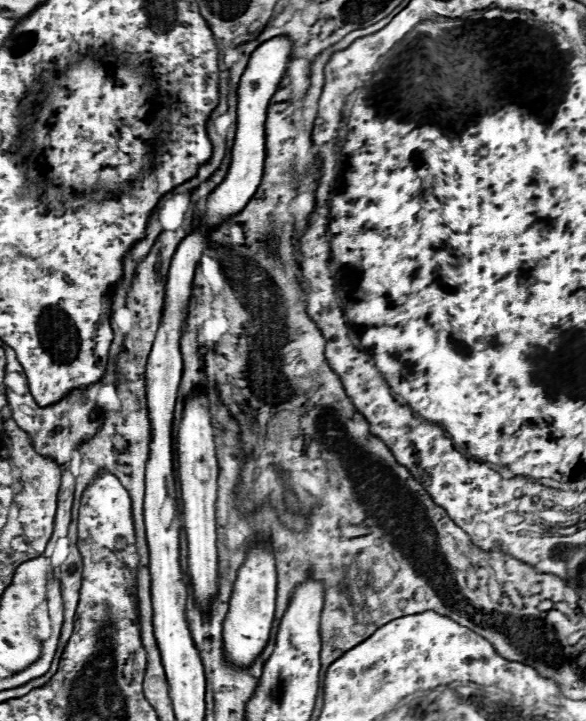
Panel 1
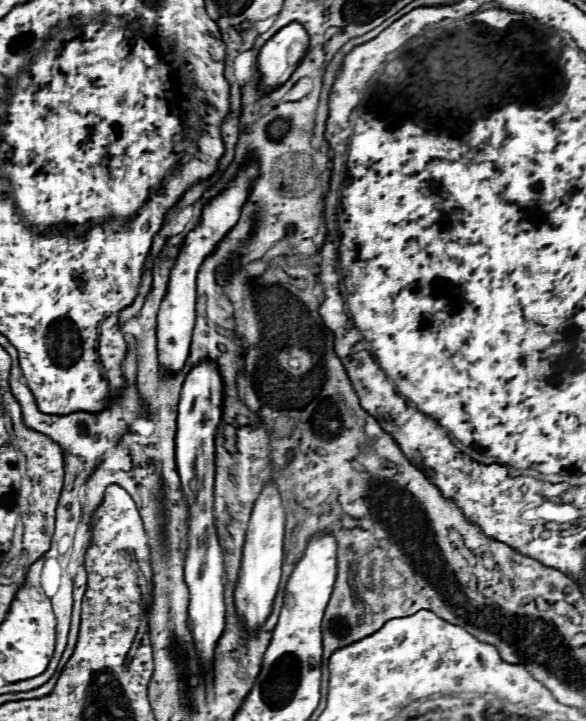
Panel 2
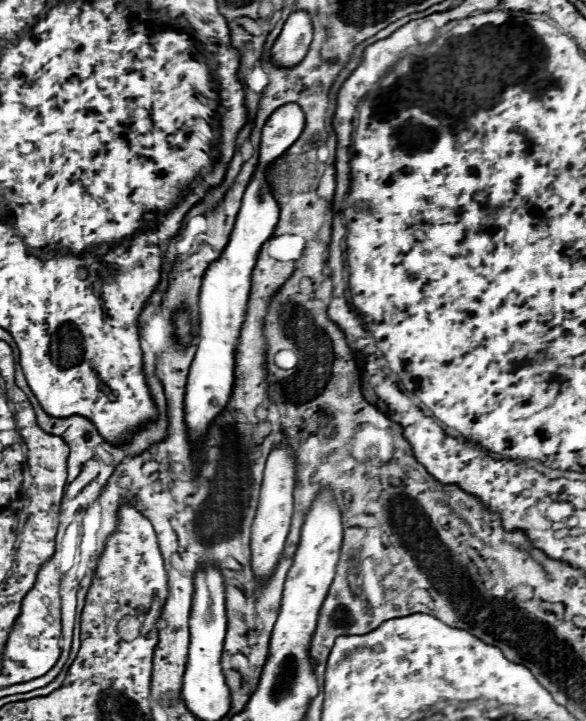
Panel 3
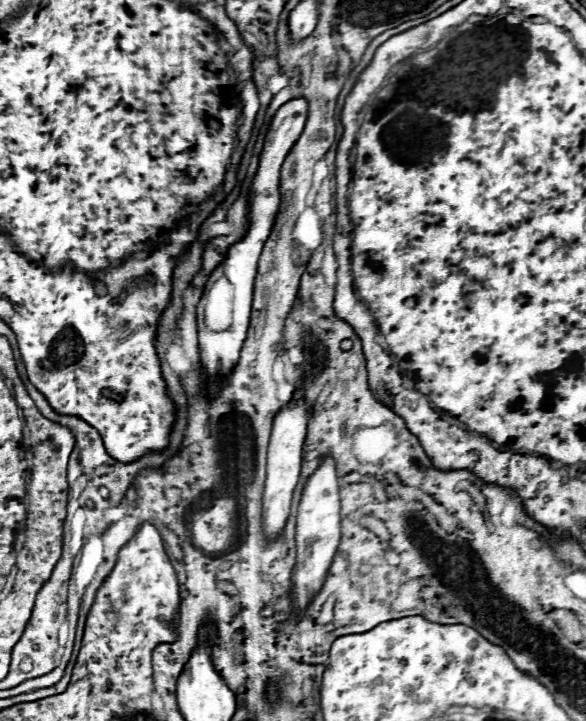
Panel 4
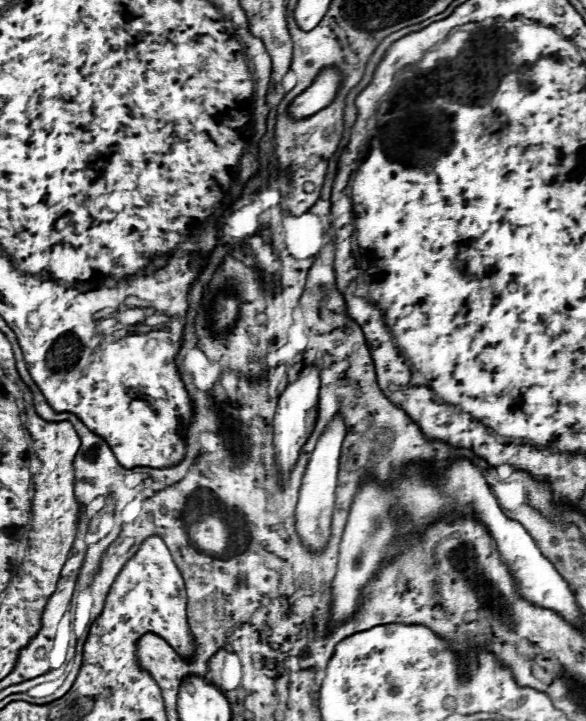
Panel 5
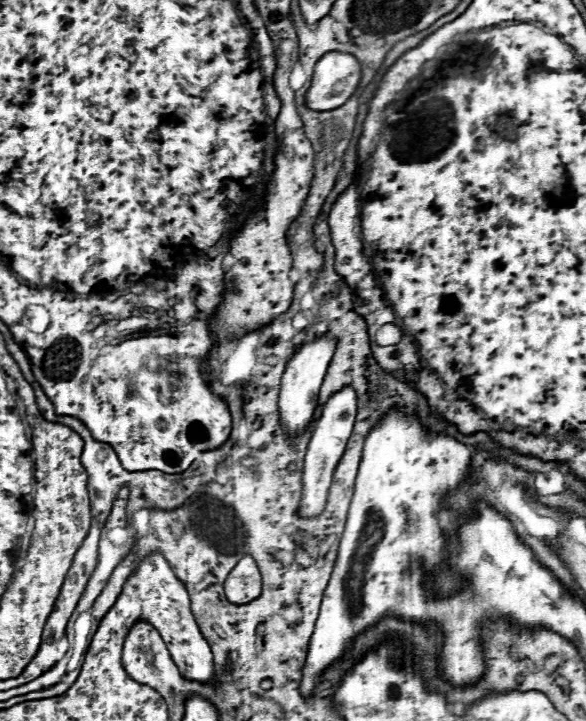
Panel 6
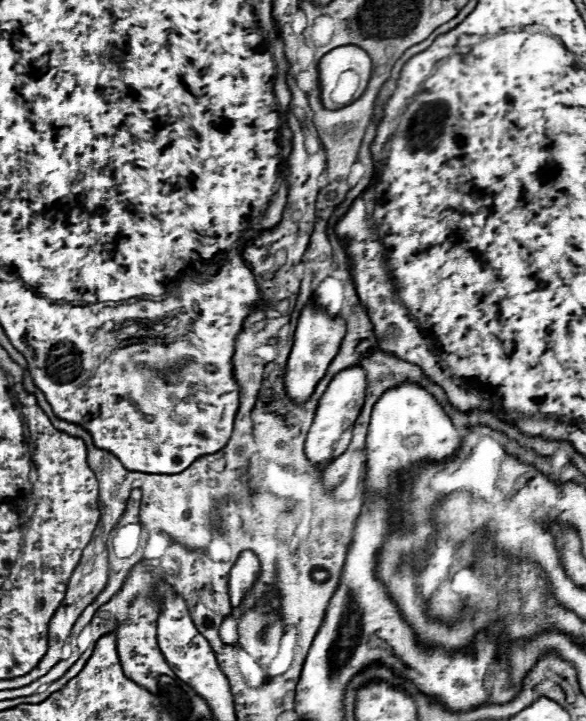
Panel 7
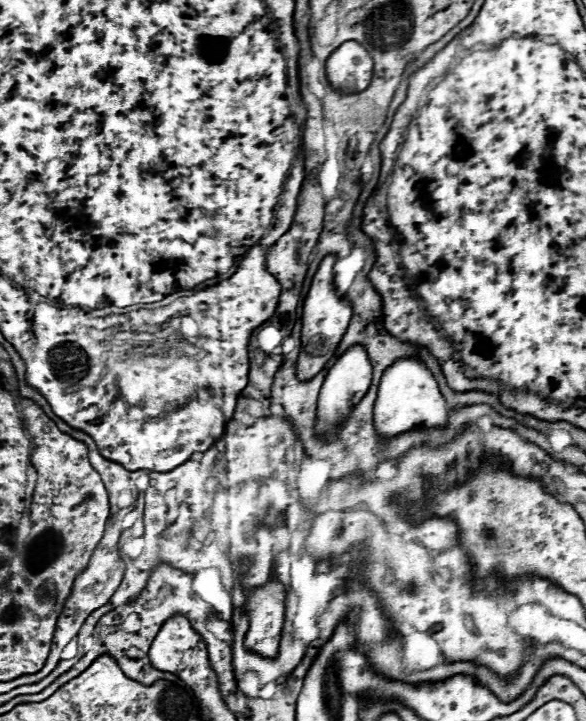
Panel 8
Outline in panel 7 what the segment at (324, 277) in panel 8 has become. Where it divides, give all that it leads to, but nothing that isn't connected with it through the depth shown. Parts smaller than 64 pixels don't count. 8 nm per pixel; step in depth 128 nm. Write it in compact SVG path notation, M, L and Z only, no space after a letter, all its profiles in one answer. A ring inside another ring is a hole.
M312 302L302 310L302 316L298 320L298 328L294 334L294 346L288 356L286 372L284 372L284 390L294 404L304 404L306 400L310 400L318 380L322 380L322 376L326 374L330 360L334 360L334 356L338 354L344 334L346 334L346 324L342 318L338 316L330 318L326 312L314 308Z

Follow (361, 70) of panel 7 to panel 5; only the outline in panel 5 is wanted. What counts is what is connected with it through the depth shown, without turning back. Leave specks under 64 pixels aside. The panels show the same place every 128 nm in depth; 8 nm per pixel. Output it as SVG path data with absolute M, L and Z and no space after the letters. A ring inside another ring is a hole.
M338 68L322 70L318 74L318 78L314 80L314 84L292 100L292 104L288 106L288 114L294 120L302 120L302 118L308 118L308 116L316 114L318 110L326 108L334 100L336 92L340 88L340 82L342 82L342 74Z

